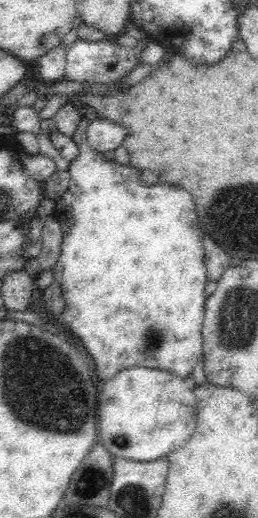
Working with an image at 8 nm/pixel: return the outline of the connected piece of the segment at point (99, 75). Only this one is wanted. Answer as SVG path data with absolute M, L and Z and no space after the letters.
M113 38L99 40L97 42L77 39L70 47L67 47L67 69L65 79L69 81L79 82L83 85L85 81L92 81L87 87L95 84L95 82L105 82L112 84L123 77L130 74L137 64L137 54L145 48L141 41L137 42L135 48L131 48L130 52L125 48L121 48Z

